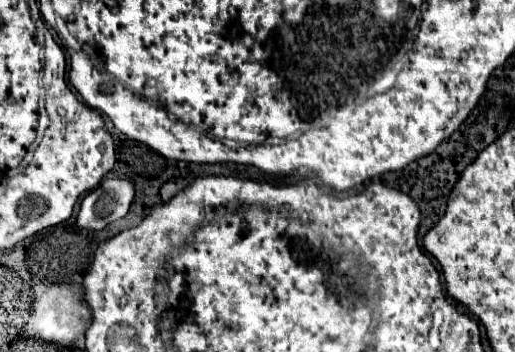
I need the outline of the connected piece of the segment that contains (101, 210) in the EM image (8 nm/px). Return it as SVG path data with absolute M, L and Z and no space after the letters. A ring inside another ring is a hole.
M104 179L82 199L76 225L82 229L100 231L128 213L132 197L134 187L130 181Z

